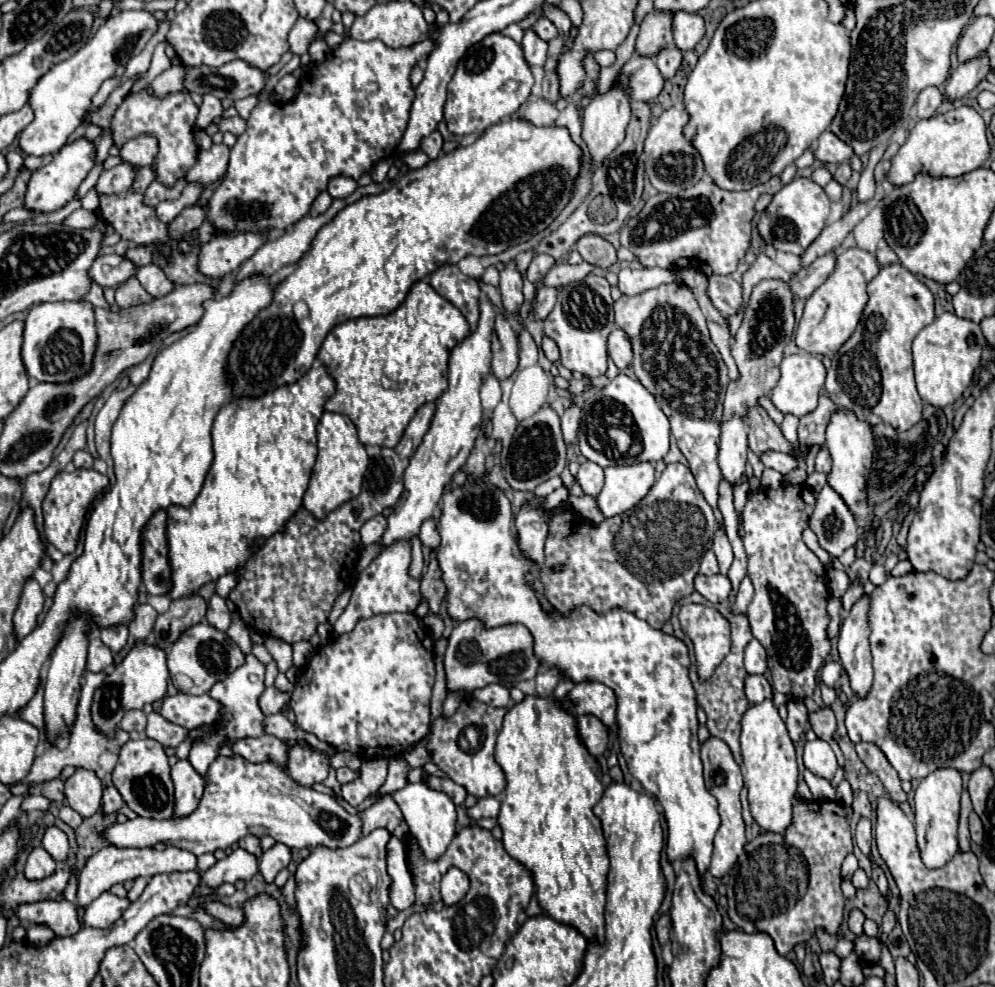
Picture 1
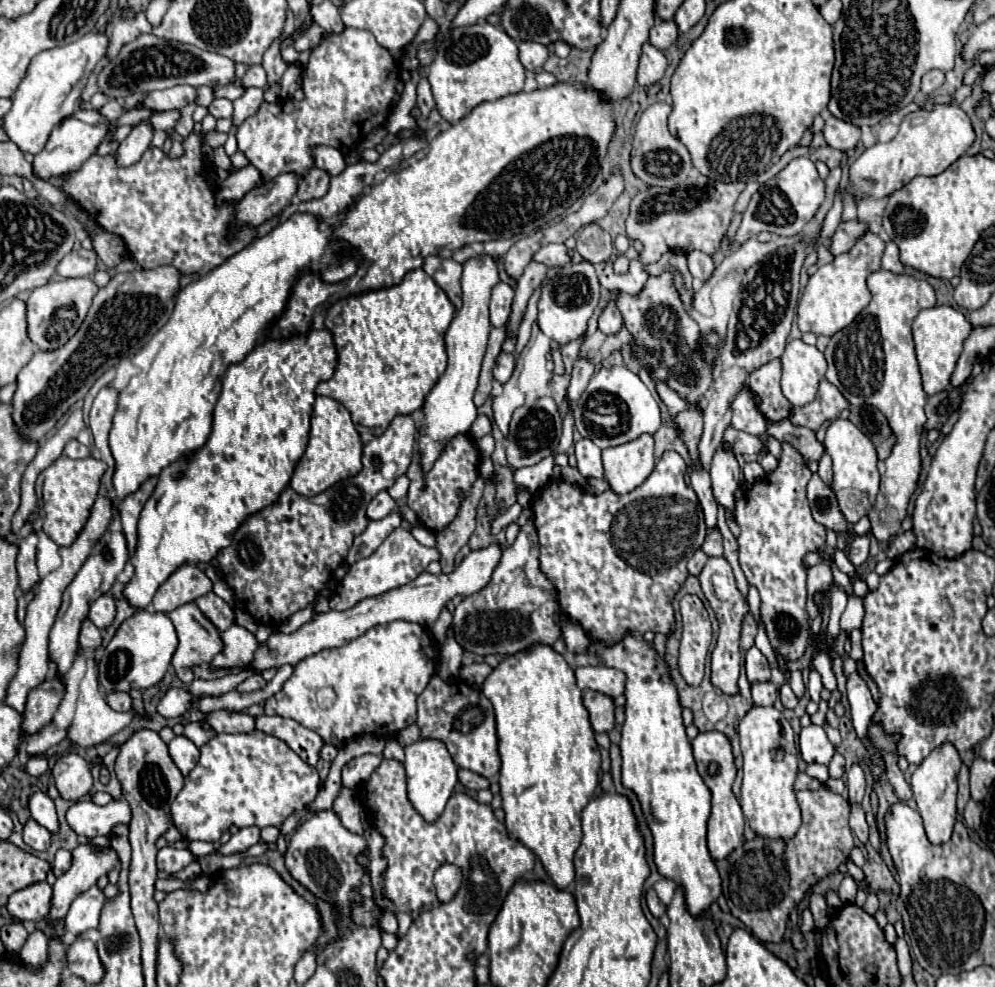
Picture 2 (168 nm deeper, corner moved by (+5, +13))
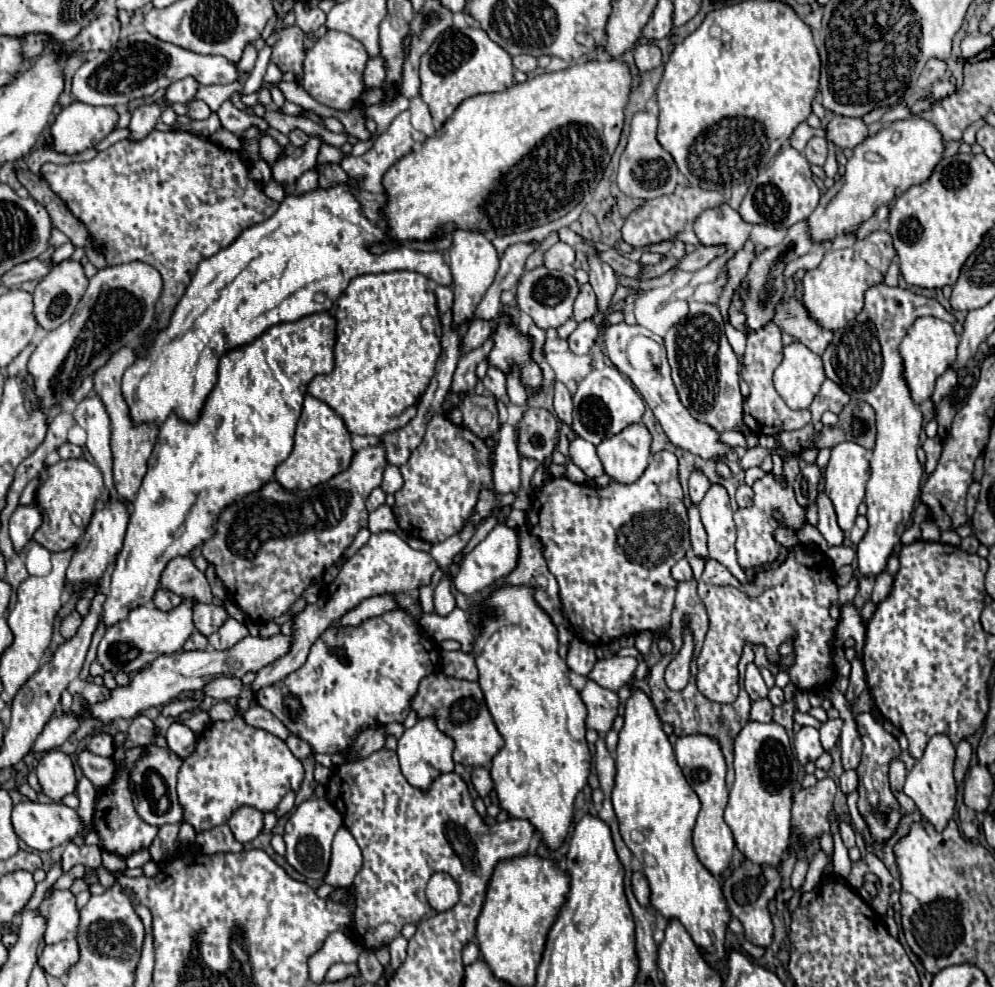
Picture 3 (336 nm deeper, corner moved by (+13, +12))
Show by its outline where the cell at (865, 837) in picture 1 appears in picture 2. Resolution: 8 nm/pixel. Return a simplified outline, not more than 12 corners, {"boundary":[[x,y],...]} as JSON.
{"boundary":[[859,763],[847,771],[849,803],[865,795],[865,771]]}

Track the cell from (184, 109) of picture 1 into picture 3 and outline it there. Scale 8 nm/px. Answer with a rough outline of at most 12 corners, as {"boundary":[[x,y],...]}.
{"boundary":[[177,80],[165,90],[167,102],[193,100],[199,84]]}

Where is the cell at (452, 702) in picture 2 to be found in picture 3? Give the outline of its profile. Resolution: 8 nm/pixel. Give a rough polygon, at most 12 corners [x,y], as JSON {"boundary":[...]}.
{"boundary":[[441,672],[411,708],[455,742],[457,764],[489,770],[503,748],[477,682]]}

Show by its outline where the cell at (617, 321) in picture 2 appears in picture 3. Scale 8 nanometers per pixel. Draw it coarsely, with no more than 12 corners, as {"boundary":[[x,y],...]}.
{"boundary":[[583,284],[575,300],[573,318],[591,320],[599,314],[591,284]]}

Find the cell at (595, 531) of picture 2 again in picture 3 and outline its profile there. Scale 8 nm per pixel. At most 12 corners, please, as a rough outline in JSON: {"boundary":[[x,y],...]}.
{"boundary":[[673,452],[633,484],[545,480],[527,510],[591,646],[663,654],[691,548]]}

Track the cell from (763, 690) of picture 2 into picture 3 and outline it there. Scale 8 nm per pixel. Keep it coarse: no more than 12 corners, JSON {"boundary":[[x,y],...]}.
{"boundary":[[767,698],[751,702],[751,720],[767,722],[773,704]]}

